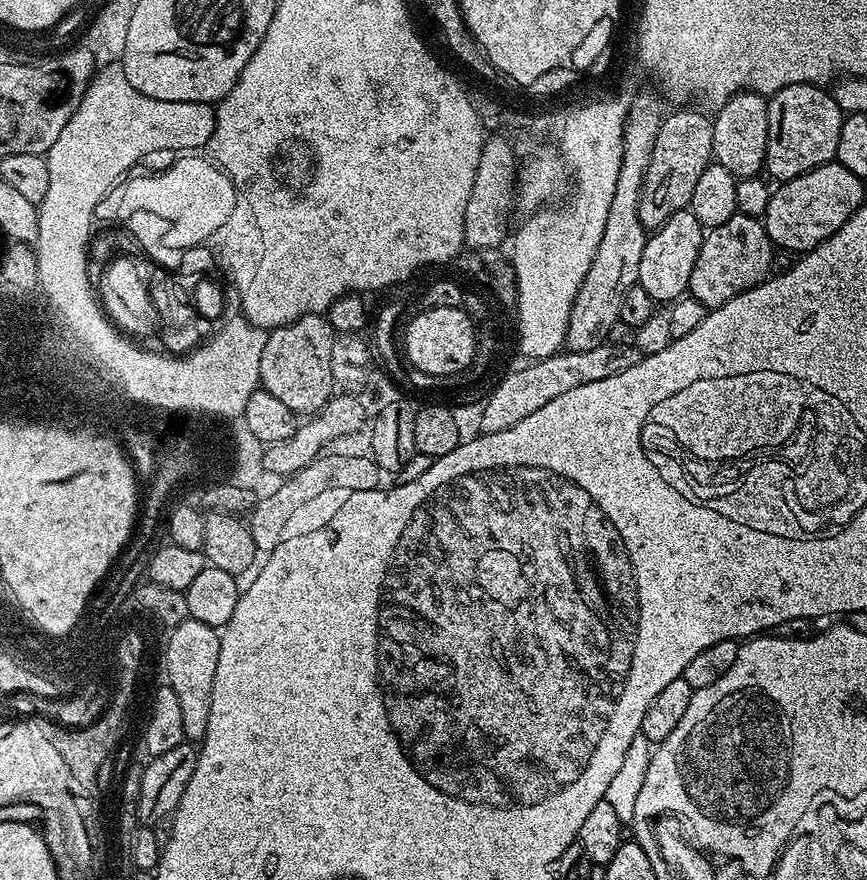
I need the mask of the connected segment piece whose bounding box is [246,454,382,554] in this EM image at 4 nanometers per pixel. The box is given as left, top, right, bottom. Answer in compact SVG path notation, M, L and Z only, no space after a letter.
M321 454L309 462L301 472L294 472L283 482L280 482L268 496L259 497L259 500L246 523L250 534L254 538L257 549L261 553L273 552L286 539L289 531L288 519L303 506L307 500L315 498L319 492L327 488L341 488L341 493L361 492L371 488L380 488L382 473L371 455L364 457L340 457L331 454Z

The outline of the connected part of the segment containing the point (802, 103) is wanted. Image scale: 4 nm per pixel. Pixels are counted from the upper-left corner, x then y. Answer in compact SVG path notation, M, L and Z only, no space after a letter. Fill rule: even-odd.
M795 84L778 90L768 100L768 137L763 171L773 181L793 180L836 160L844 113L831 91L819 84Z

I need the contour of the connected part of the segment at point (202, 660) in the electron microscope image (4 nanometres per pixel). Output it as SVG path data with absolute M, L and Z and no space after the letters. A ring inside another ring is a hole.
M191 618L182 621L169 645L168 667L163 670L167 687L178 694L178 707L182 710L182 730L184 739L188 742L199 742L206 734L206 722L210 722L210 698L214 690L214 670L218 670L218 650L220 649L220 632L206 626L206 622L198 622Z

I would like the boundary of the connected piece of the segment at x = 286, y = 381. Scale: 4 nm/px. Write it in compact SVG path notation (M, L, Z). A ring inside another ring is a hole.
M316 313L304 315L281 328L268 332L259 366L263 391L281 399L298 416L313 416L328 404L336 385L330 371L330 357L335 335L327 317Z

